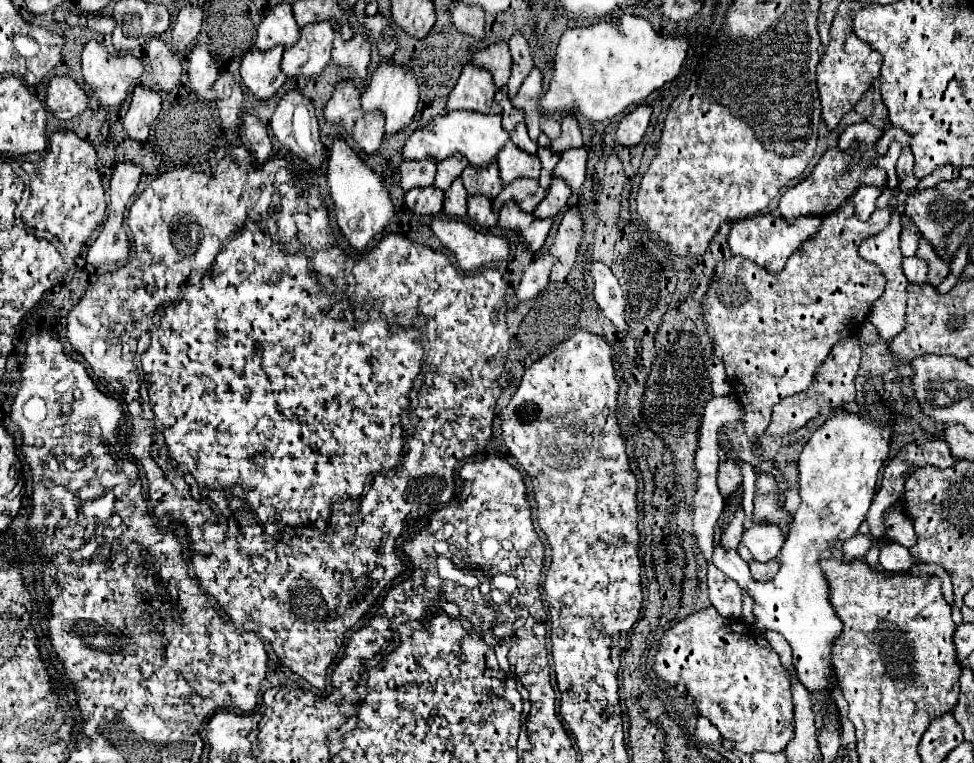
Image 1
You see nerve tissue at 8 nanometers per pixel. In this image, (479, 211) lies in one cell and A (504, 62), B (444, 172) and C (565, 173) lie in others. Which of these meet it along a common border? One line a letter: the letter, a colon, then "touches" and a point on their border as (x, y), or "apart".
A: apart
B: apart
C: apart

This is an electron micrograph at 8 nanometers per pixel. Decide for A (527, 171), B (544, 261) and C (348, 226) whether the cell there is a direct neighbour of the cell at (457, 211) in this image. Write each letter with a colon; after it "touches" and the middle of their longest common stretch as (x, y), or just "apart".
A: apart
B: apart
C: apart

